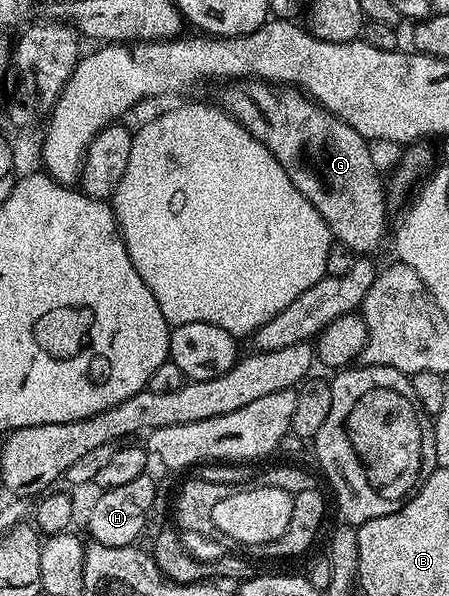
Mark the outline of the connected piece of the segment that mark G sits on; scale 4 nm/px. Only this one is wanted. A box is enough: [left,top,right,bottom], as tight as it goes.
[218,78,389,257]

